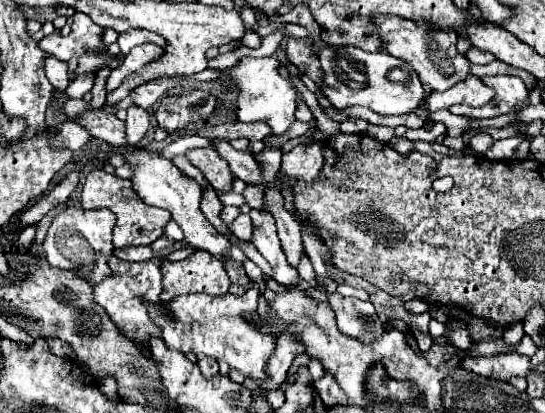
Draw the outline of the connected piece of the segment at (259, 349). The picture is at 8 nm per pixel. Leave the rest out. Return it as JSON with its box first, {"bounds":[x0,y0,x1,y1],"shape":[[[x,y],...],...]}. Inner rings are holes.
{"bounds":[158,286,276,380],"shape":[[[254,286],[242,296],[224,294],[220,298],[212,298],[210,294],[190,294],[184,298],[172,298],[172,302],[162,304],[172,316],[172,320],[166,320],[166,324],[158,324],[162,328],[162,340],[166,342],[168,348],[180,350],[182,354],[194,352],[222,358],[232,368],[240,370],[244,376],[264,380],[266,378],[264,368],[276,348],[276,338],[258,332],[252,324],[240,318],[240,312],[252,314],[256,310],[258,298],[260,298],[258,286]]]}

